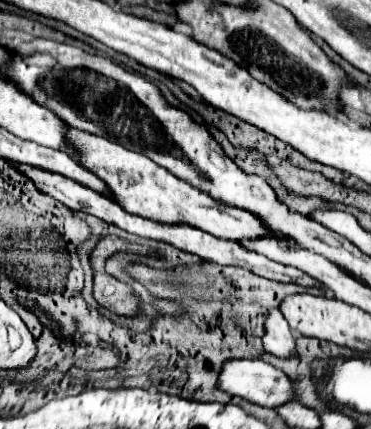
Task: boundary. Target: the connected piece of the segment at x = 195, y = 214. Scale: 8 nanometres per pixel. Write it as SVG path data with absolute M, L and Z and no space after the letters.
M74 129L74 139L78 139L78 143L82 143L82 151L86 151L86 159L82 159L82 165L94 171L100 179L106 179L110 191L118 195L118 205L134 215L158 219L162 223L190 223L194 227L200 227L202 231L210 231L212 235L232 241L262 233L274 235L264 227L260 219L254 219L254 215L250 215L248 211L238 211L238 207L222 207L222 203L214 203L210 195L202 195L202 191L194 191L194 187L182 183L182 179L174 179L174 175L158 167L152 159L146 159L146 155L118 147L118 143L110 143L108 139L86 135L78 129Z

